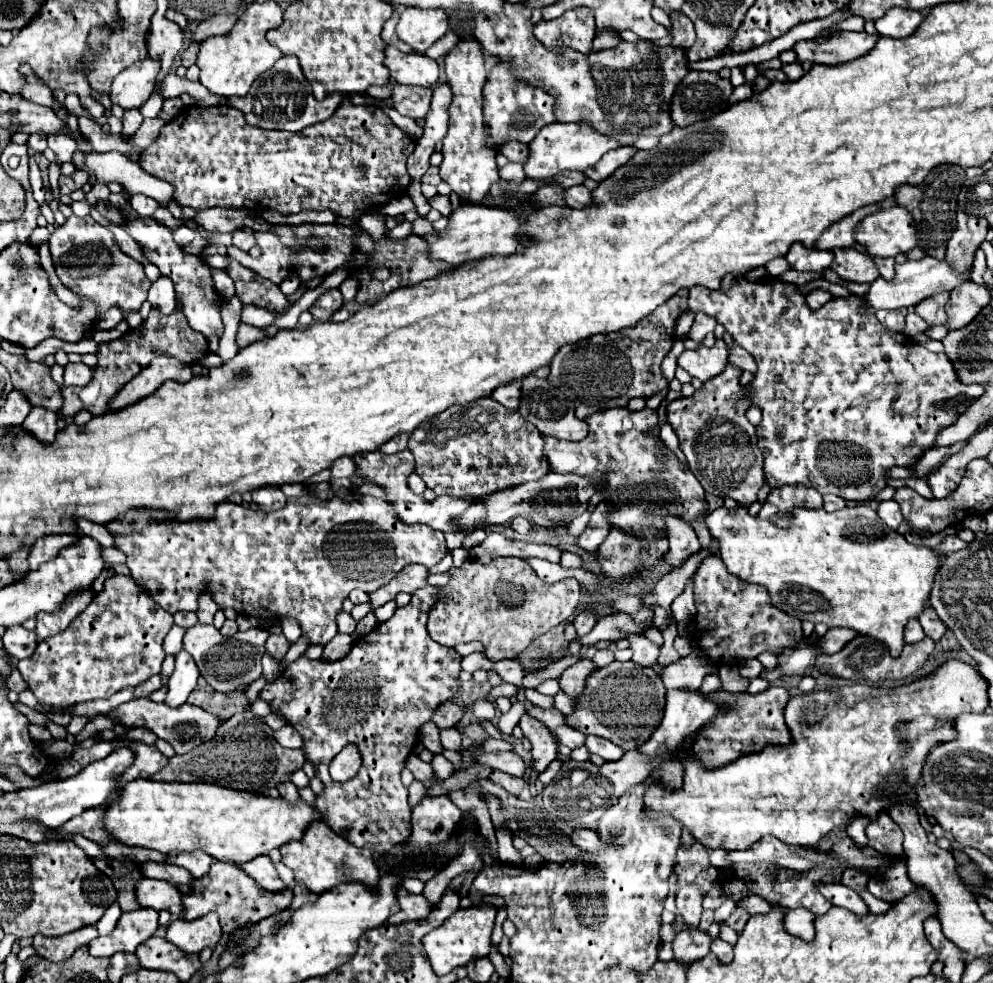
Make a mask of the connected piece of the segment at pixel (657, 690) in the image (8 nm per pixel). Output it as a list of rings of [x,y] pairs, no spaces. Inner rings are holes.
[[[614,661],[608,667],[596,669],[592,677],[588,677],[586,691],[578,697],[576,709],[572,717],[566,717],[566,723],[586,735],[592,733],[606,737],[624,751],[634,749],[644,745],[656,725],[660,725],[664,713],[664,693],[666,687],[662,685],[662,679],[650,667],[642,667],[632,661]]]

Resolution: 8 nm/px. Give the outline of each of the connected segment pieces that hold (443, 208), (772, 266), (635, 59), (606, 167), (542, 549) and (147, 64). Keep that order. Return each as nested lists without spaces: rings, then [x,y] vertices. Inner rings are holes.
[[[434,195],[432,199],[428,199],[428,203],[430,203],[432,209],[440,211],[444,217],[448,217],[448,215],[452,213],[452,209],[450,209],[450,199],[444,197],[444,195]]]
[[[782,257],[782,259],[776,259],[776,261],[767,263],[766,269],[768,269],[768,273],[770,273],[772,277],[776,277],[776,275],[780,275],[780,273],[784,273],[784,271],[790,271],[792,267],[790,267],[790,263],[786,261],[786,257]]]
[[[506,3],[498,15],[474,13],[474,19],[474,35],[490,55],[498,55],[502,61],[510,57],[518,79],[554,95],[556,119],[560,123],[588,121],[594,131],[616,137],[620,145],[632,145],[628,133],[662,137],[674,129],[670,101],[676,85],[690,71],[684,47],[660,47],[654,41],[640,39],[636,43],[620,41],[612,49],[598,49],[586,55],[568,47],[544,49],[532,33],[532,9],[524,3]],[[616,63],[628,63],[628,67],[616,69]]]
[[[618,147],[618,149],[612,149],[612,151],[604,153],[602,159],[600,159],[594,167],[586,169],[584,173],[586,173],[590,179],[594,179],[594,181],[604,181],[604,179],[608,179],[616,169],[620,169],[622,165],[626,165],[634,155],[636,155],[636,149],[634,149],[634,147]]]
[[[490,531],[488,537],[478,547],[472,547],[468,553],[470,553],[470,559],[480,561],[480,563],[488,563],[490,559],[494,559],[498,555],[512,555],[512,557],[524,557],[524,559],[538,557],[538,559],[546,559],[550,563],[558,563],[562,557],[562,551],[558,547],[550,547],[550,545],[542,545],[542,543],[512,541],[512,539],[506,539],[498,531]]]
[[[144,59],[124,69],[112,83],[110,101],[122,109],[140,109],[154,91],[158,69],[160,63],[152,59]]]

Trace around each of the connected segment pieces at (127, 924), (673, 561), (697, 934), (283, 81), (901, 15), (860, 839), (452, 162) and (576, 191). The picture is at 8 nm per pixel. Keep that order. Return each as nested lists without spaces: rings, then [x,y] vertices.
[[[136,909],[122,913],[114,931],[106,937],[96,937],[88,943],[88,953],[94,957],[112,957],[118,951],[134,953],[140,943],[154,935],[158,927],[158,913],[154,909]]]
[[[668,517],[666,523],[668,523],[666,535],[670,541],[670,549],[668,549],[668,553],[664,553],[664,559],[672,567],[676,567],[686,557],[696,553],[696,549],[700,549],[700,541],[698,541],[692,525],[688,525],[682,517]]]
[[[684,927],[676,939],[674,939],[674,959],[684,961],[684,963],[692,963],[702,959],[708,951],[710,951],[710,943],[712,943],[712,935],[700,929],[690,929]]]
[[[280,57],[276,65],[268,69],[268,73],[264,73],[264,77],[256,81],[256,85],[252,85],[246,97],[230,97],[228,103],[240,109],[246,115],[246,121],[250,125],[256,125],[262,129],[284,129],[284,131],[296,133],[296,131],[306,129],[308,125],[328,119],[338,109],[342,97],[344,97],[342,93],[334,93],[332,97],[326,97],[324,101],[316,101],[312,97],[312,89],[306,77],[302,75],[302,69],[296,57]]]
[[[894,7],[876,21],[876,31],[884,37],[904,39],[912,35],[922,21],[924,21],[924,15],[920,11],[908,11],[908,9]]]
[[[860,817],[858,821],[852,821],[848,825],[848,835],[852,837],[854,843],[858,845],[866,845],[868,843],[868,837],[866,837],[866,825],[868,825],[868,817]]]
[[[462,39],[456,49],[446,55],[446,81],[452,87],[454,99],[450,105],[448,133],[442,139],[444,161],[440,165],[440,177],[446,181],[462,201],[484,201],[490,187],[500,179],[496,165],[496,151],[488,147],[484,137],[484,81],[486,67],[480,45],[474,39]]]
[[[576,185],[576,187],[570,187],[566,191],[566,203],[568,207],[574,207],[574,209],[582,209],[582,207],[588,207],[594,203],[592,199],[592,191],[584,185]]]

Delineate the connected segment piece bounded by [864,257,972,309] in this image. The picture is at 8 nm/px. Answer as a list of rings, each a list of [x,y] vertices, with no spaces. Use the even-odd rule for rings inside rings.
[[[924,257],[920,261],[906,261],[902,265],[896,265],[896,277],[892,281],[886,281],[886,279],[878,277],[870,285],[864,299],[874,309],[900,309],[900,307],[916,305],[930,295],[936,295],[936,293],[942,293],[942,291],[952,291],[956,285],[962,285],[962,283],[970,281],[970,277],[972,277],[972,269],[968,269],[968,273],[964,273],[964,277],[960,277],[960,273],[952,273],[952,265],[948,265],[946,259]]]

